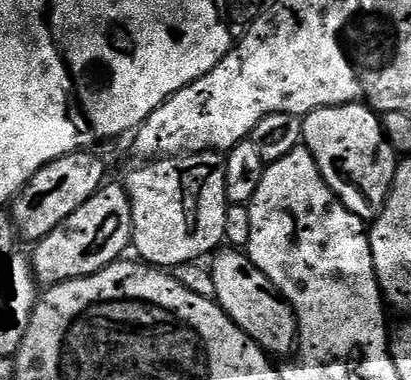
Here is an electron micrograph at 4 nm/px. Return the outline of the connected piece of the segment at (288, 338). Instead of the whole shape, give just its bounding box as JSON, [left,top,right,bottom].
[211,248,297,355]

